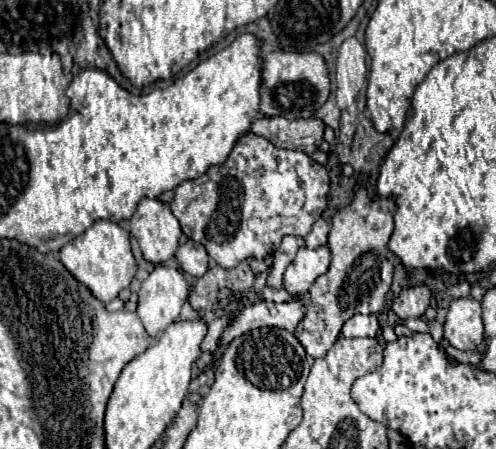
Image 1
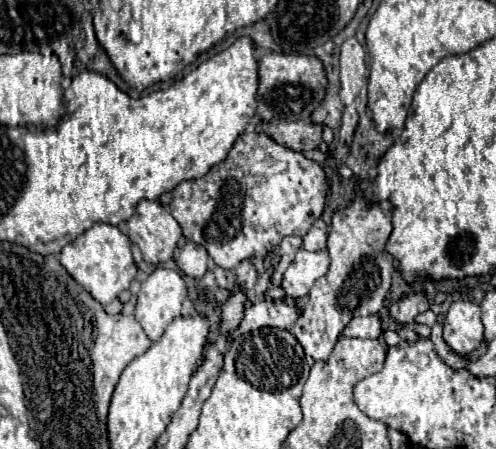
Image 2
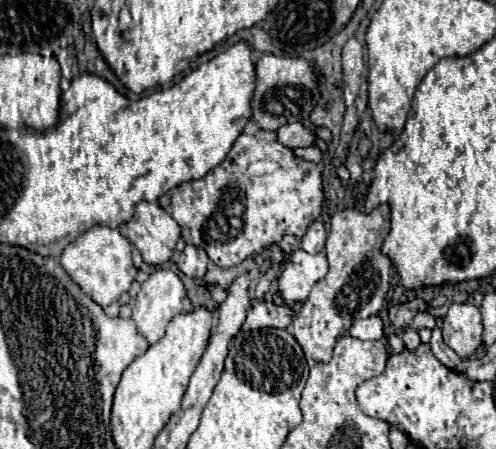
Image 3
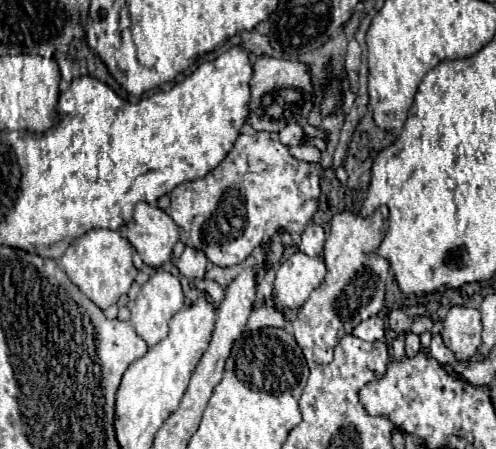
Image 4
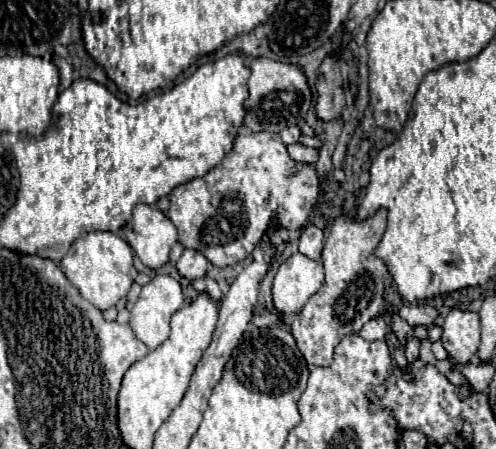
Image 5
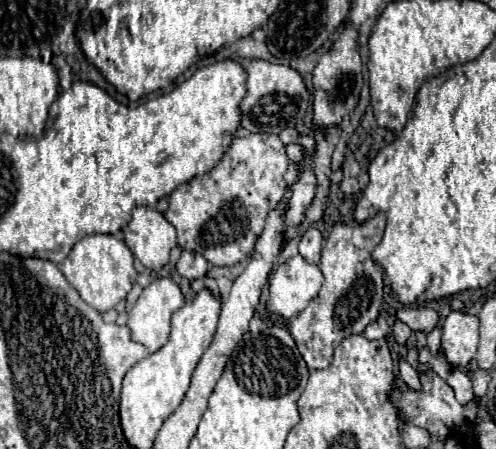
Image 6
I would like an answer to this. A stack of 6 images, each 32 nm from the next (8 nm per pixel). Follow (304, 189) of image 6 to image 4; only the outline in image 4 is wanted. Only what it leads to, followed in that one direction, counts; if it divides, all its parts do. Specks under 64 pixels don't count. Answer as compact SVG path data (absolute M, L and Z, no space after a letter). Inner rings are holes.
M276 132L240 134L228 156L210 170L204 178L196 178L176 186L170 192L170 218L180 230L180 242L190 248L200 248L216 266L234 266L244 262L254 248L270 244L270 238L280 232L302 234L306 224L318 210L320 170L318 164L294 160Z

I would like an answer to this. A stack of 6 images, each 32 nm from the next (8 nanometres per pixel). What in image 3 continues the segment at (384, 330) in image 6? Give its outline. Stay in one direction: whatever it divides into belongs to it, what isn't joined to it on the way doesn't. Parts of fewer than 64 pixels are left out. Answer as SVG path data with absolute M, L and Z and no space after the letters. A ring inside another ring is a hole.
M370 316L366 320L358 320L346 334L360 338L360 340L382 340L384 338L384 324L380 316Z

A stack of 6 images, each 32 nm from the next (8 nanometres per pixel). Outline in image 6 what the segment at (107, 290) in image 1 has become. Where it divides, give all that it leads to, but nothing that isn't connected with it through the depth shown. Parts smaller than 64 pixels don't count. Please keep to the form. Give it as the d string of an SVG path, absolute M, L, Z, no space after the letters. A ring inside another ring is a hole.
M110 234L84 236L59 268L68 282L78 290L80 298L100 314L116 308L116 304L128 296L138 276L130 248L124 244L124 240L118 240Z

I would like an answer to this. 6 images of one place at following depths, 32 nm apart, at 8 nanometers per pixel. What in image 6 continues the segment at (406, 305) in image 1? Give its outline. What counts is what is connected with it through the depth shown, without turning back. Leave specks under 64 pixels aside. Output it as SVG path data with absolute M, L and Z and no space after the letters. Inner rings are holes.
M394 322L394 326L392 326L392 336L394 336L394 340L396 340L396 344L398 344L400 348L406 348L406 346L408 346L408 340L410 340L410 336L412 336L412 330L410 330L406 324L402 324L402 322Z

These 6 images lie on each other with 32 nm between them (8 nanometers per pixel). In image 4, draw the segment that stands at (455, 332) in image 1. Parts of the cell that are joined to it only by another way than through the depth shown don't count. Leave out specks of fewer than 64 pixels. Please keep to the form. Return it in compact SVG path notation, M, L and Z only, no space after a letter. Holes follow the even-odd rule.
M452 306L442 322L442 340L460 362L468 362L480 348L480 312L474 308Z

